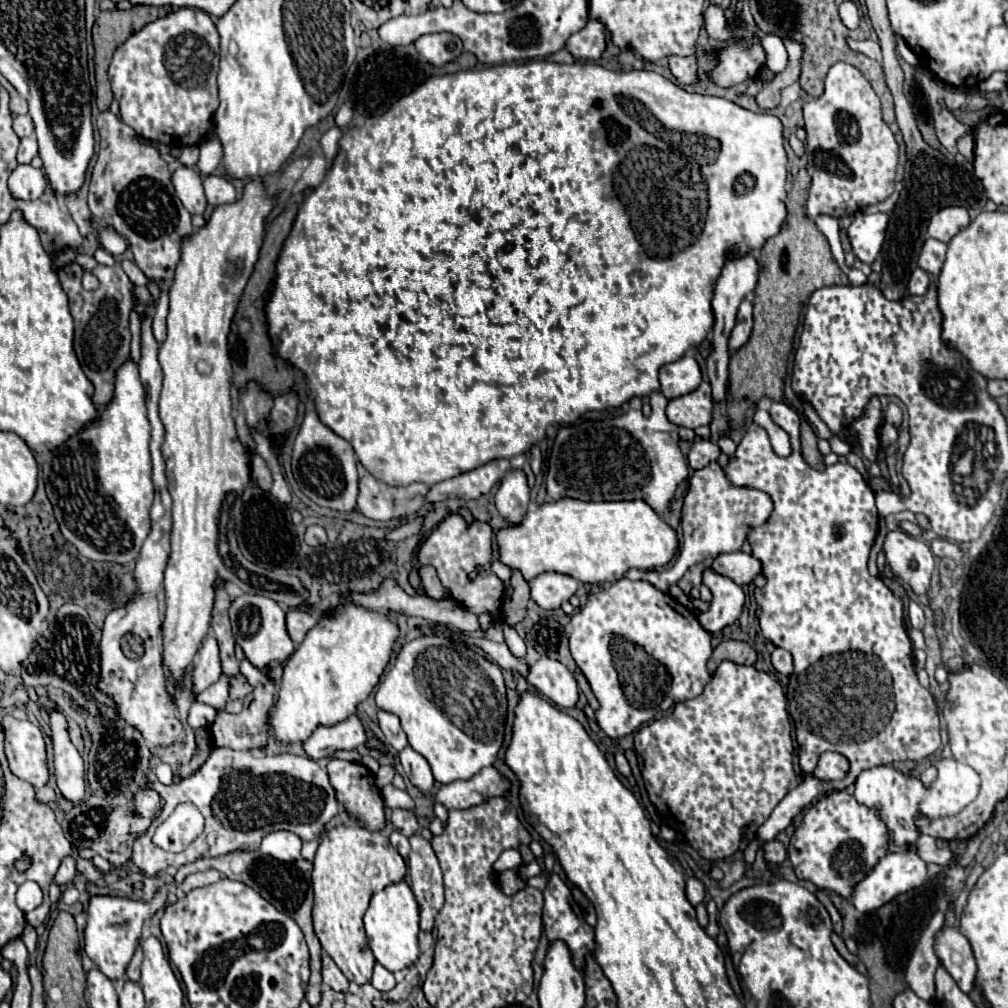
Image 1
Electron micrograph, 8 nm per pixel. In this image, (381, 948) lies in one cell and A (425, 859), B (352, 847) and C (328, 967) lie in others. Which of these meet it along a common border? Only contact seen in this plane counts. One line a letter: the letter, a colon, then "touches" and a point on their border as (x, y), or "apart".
A: touches (419, 907)
B: touches (364, 914)
C: apart

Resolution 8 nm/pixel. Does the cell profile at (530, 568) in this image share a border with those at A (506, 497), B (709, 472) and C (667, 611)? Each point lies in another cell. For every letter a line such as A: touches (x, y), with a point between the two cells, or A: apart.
A: touches (520, 522)
B: touches (674, 558)
C: touches (616, 580)

